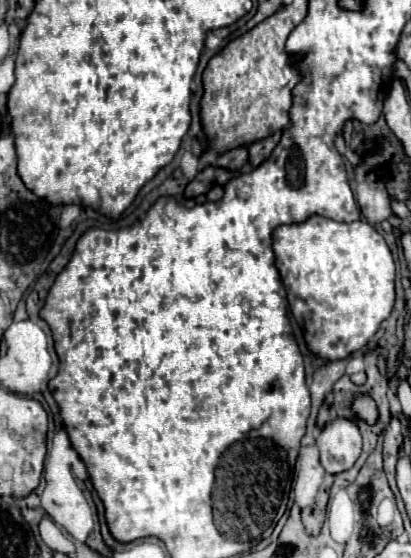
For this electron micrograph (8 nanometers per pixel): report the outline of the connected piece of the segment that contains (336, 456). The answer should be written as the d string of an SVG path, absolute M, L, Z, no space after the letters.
M334 418L324 426L318 440L320 462L330 474L338 474L354 466L362 452L362 434L358 424L348 418Z

